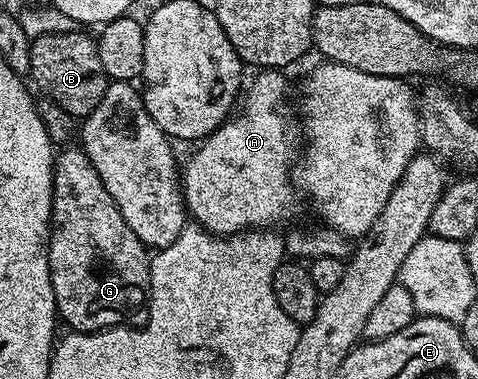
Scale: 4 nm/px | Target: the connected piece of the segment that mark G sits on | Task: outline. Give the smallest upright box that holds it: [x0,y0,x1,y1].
[49,144,151,334]

